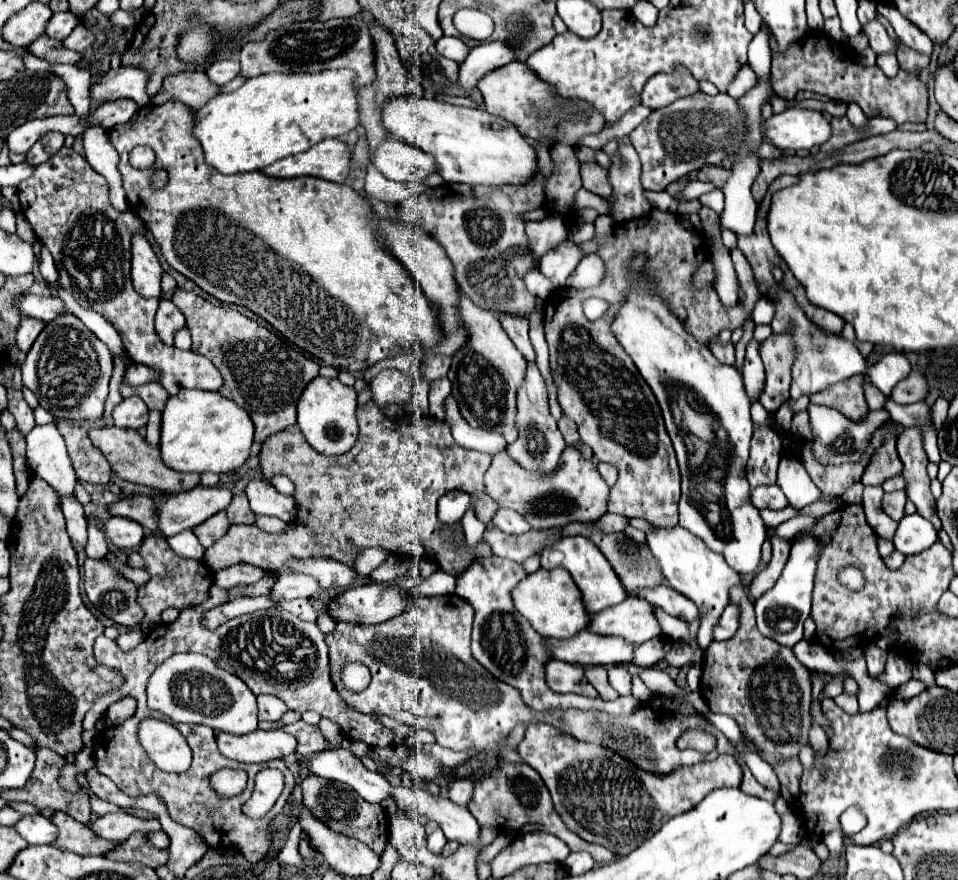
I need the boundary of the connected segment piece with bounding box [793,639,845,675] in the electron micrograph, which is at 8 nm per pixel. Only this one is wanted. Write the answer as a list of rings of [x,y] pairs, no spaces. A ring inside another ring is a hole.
[[[799,641],[793,647],[793,653],[797,655],[797,659],[811,671],[825,671],[825,673],[845,673],[843,661],[837,661],[835,657],[831,657],[831,653],[827,649],[821,649],[821,645],[817,645],[815,641]]]

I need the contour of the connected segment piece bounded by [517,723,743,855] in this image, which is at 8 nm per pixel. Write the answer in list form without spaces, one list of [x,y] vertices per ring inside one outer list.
[[[547,723],[529,725],[517,751],[541,775],[555,811],[567,829],[613,853],[619,849],[619,855],[631,853],[669,817],[693,809],[713,789],[739,787],[743,777],[743,769],[733,755],[719,755],[715,761],[677,767],[667,775],[649,773],[603,745],[579,741]]]

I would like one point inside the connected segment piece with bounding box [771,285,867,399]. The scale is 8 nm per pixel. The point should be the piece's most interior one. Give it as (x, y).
(821, 359)

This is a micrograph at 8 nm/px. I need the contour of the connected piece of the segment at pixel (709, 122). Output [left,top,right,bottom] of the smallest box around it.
[629,91,741,191]

